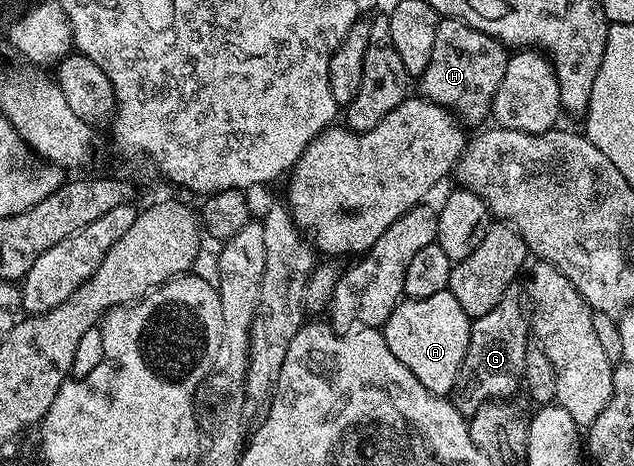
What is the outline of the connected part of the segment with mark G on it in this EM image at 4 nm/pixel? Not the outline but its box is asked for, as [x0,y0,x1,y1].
[452,297,528,416]

